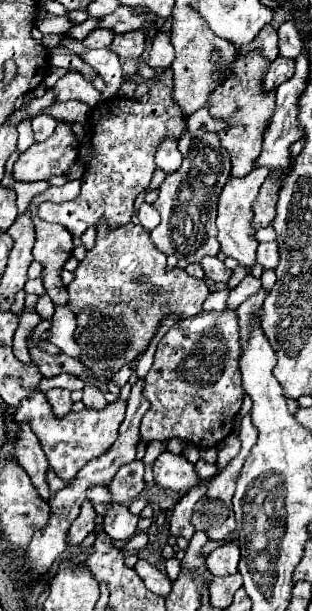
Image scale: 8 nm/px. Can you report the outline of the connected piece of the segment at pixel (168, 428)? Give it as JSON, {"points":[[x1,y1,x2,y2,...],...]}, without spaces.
{"points":[[203,311,177,321,159,341,153,367,143,381,143,395,147,395,151,407,141,419,141,439,163,443,177,437,207,449,229,437,245,397,237,365,239,355,235,311]]}

